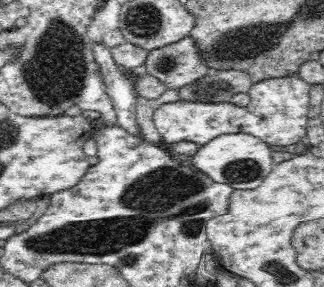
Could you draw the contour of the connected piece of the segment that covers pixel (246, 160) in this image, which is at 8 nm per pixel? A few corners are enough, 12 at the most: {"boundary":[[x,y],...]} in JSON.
{"boundary":[[224,134],[190,162],[234,190],[258,187],[274,148],[253,135]]}

